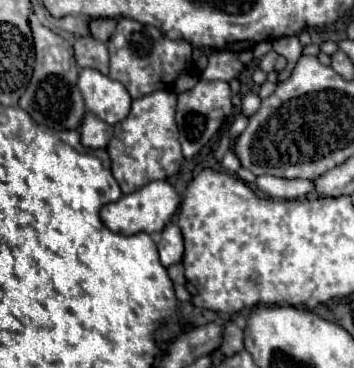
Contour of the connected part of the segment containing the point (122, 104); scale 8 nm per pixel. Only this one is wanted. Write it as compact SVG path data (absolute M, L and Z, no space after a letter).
M95 69L81 71L79 91L85 99L87 111L111 125L123 121L131 109L131 95L127 89Z

